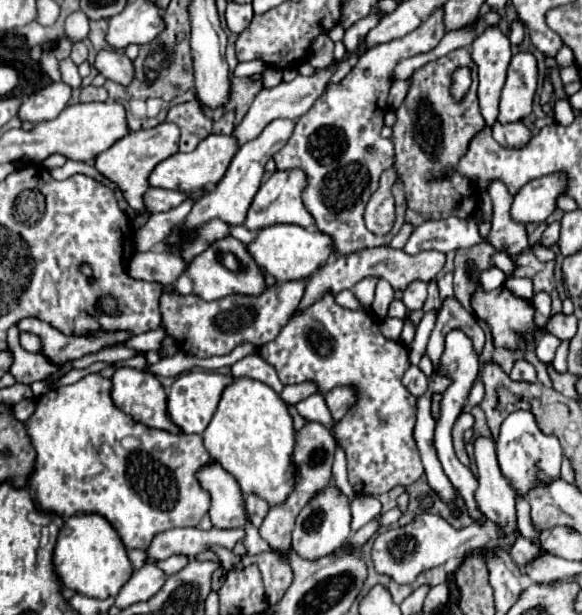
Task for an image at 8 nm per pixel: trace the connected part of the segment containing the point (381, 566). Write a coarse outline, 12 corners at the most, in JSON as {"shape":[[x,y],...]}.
{"shape":[[419,513],[373,543],[377,573],[397,583],[483,549],[497,525],[451,527]]}

